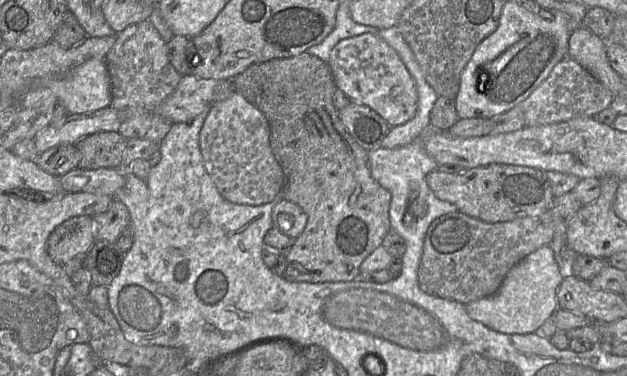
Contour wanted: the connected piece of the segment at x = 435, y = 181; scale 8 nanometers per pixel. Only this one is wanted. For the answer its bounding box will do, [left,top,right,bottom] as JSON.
[426,164,554,223]

